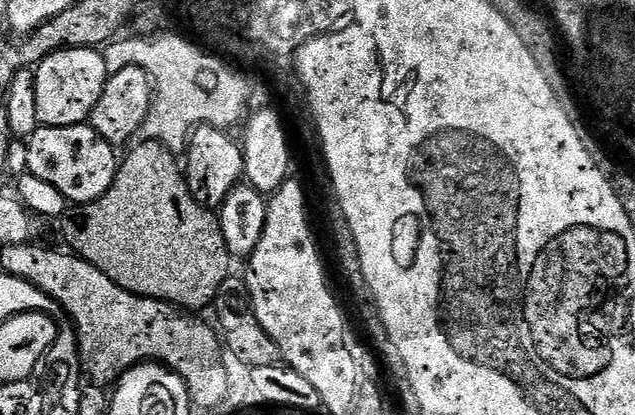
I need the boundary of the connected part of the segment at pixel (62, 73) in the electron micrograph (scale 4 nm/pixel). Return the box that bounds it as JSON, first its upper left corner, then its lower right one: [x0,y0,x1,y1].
[35,48,109,128]

